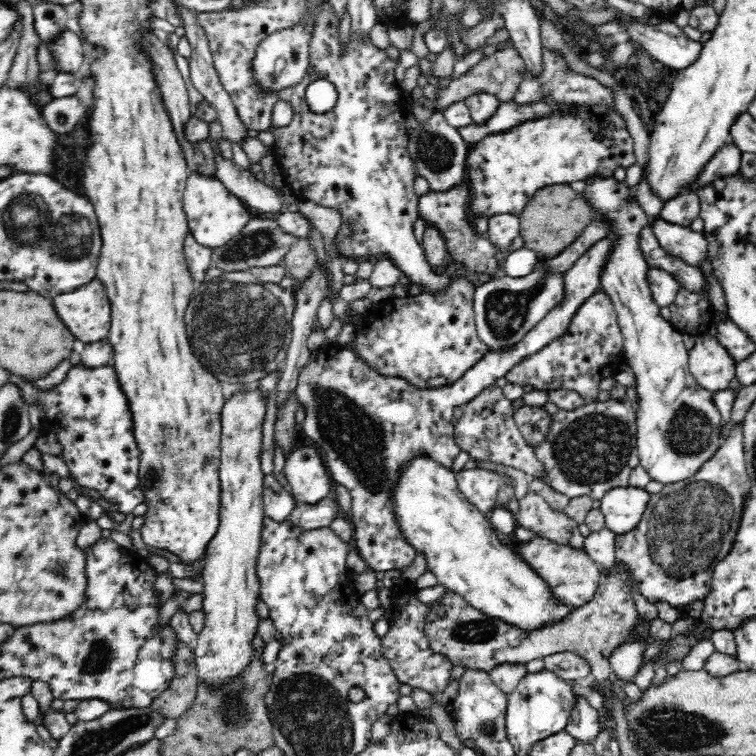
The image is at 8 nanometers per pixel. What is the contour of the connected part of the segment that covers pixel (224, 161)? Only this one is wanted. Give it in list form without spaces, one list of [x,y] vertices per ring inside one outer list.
[[[216,148],[213,150],[213,172],[238,195],[255,213],[280,212],[280,196],[267,187],[252,172],[242,168],[234,159],[224,158]]]

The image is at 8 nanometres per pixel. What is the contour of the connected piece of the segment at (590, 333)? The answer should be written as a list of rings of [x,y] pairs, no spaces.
[[[600,285],[583,300],[567,322],[565,331],[557,337],[542,350],[515,362],[505,374],[508,383],[522,386],[531,384],[540,390],[572,389],[591,401],[597,400],[598,382],[614,374],[620,359],[619,354],[624,350],[616,307],[604,285]]]

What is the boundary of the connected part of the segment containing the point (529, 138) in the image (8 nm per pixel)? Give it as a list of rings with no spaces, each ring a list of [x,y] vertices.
[[[579,104],[569,105],[566,108],[558,108],[552,110],[545,115],[538,115],[537,117],[530,117],[526,122],[510,128],[503,133],[488,136],[484,141],[472,147],[470,154],[468,154],[468,170],[466,170],[466,179],[470,181],[470,187],[473,191],[473,204],[471,205],[472,217],[477,219],[481,215],[492,216],[496,212],[514,212],[521,214],[528,202],[534,197],[537,190],[543,186],[548,186],[554,183],[574,183],[575,185],[584,184],[592,180],[608,180],[618,170],[618,168],[627,168],[636,162],[635,150],[633,146],[633,139],[629,130],[629,125],[624,118],[624,115],[617,112],[615,104]]]

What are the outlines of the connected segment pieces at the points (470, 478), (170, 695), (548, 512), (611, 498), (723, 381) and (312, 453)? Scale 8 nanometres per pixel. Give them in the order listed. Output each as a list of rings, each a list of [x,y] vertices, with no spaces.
[[[462,468],[455,472],[455,484],[460,492],[482,514],[496,509],[496,496],[502,484],[502,474],[482,468]]]
[[[176,635],[169,661],[174,676],[170,679],[166,690],[162,690],[150,701],[149,707],[164,718],[176,718],[195,699],[199,675],[194,648]]]
[[[527,490],[526,495],[519,500],[520,509],[516,514],[518,526],[532,528],[536,532],[536,537],[545,537],[556,543],[562,543],[566,547],[582,554],[585,553],[585,539],[578,532],[578,523],[566,518],[561,512],[552,510],[546,501],[536,490]]]
[[[617,486],[607,490],[600,499],[599,511],[603,516],[603,528],[611,530],[617,536],[632,530],[642,518],[642,513],[647,507],[650,494],[645,489]]]
[[[696,337],[695,346],[689,351],[689,371],[704,390],[726,390],[735,377],[736,362],[716,337]]]
[[[305,441],[294,454],[286,457],[284,472],[288,490],[298,503],[318,504],[324,498],[333,497],[334,480],[328,477],[314,447]]]

